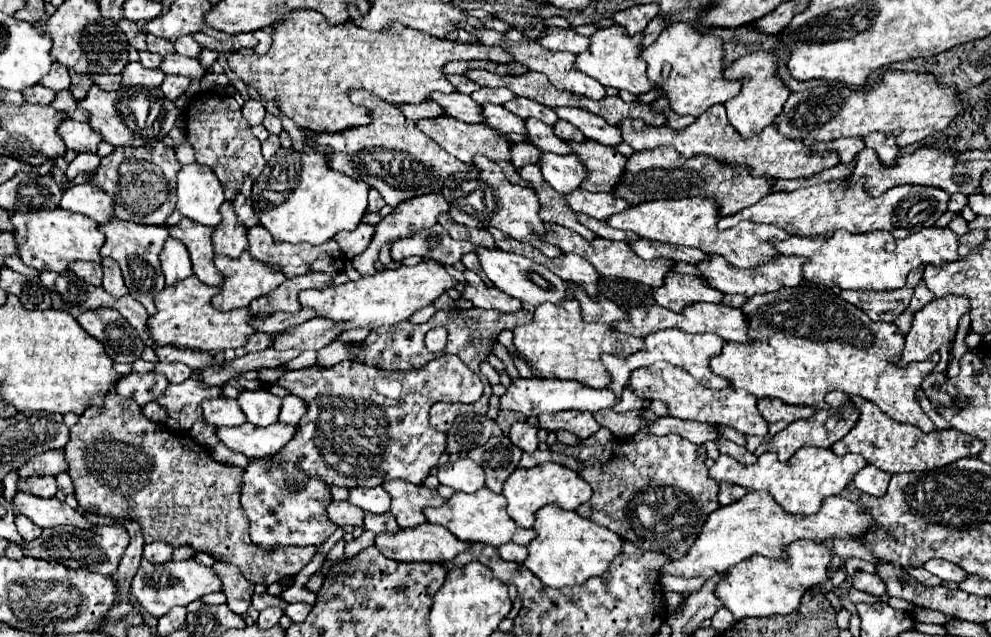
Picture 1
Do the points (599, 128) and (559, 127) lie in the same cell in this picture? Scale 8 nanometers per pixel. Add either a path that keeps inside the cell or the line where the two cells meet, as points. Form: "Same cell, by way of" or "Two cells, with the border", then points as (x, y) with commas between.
Two cells, with the border (559, 119), (564, 119), (570, 122), (570, 124), (574, 124), (576, 128), (579, 128), (582, 131), (582, 134), (584, 134), (584, 136), (587, 139)

